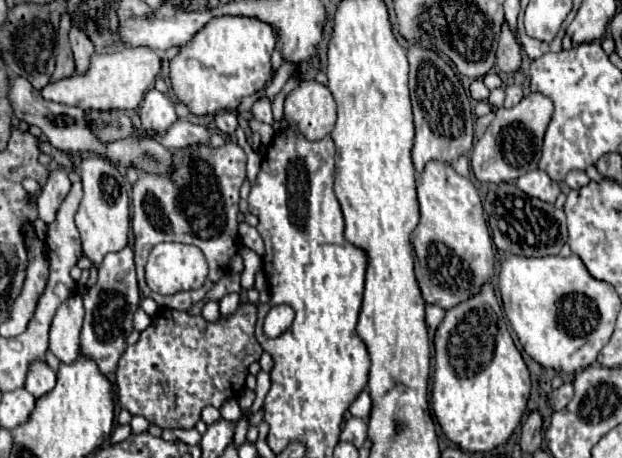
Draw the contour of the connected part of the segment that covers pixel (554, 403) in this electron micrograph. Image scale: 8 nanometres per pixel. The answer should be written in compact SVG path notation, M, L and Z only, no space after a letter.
M562 383L558 389L554 389L554 391L550 393L550 399L548 399L552 411L560 411L560 409L564 409L564 407L570 403L572 393L574 393L572 383Z

